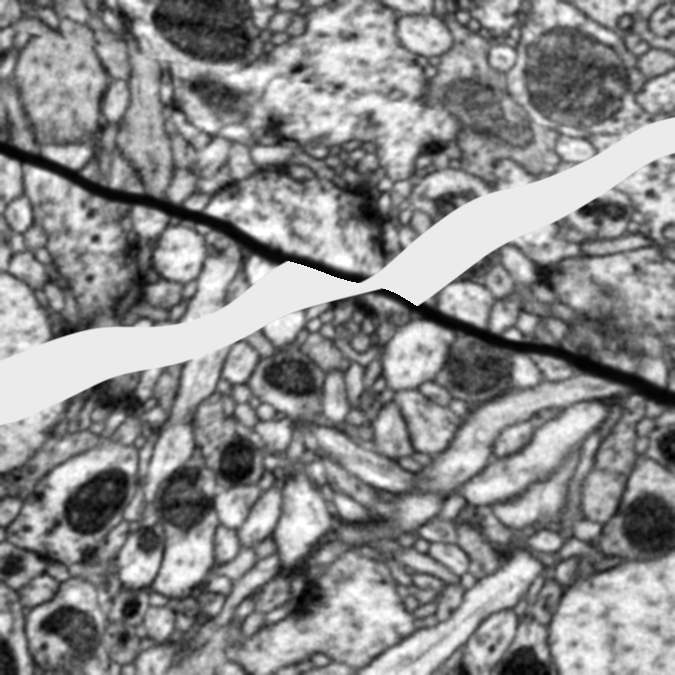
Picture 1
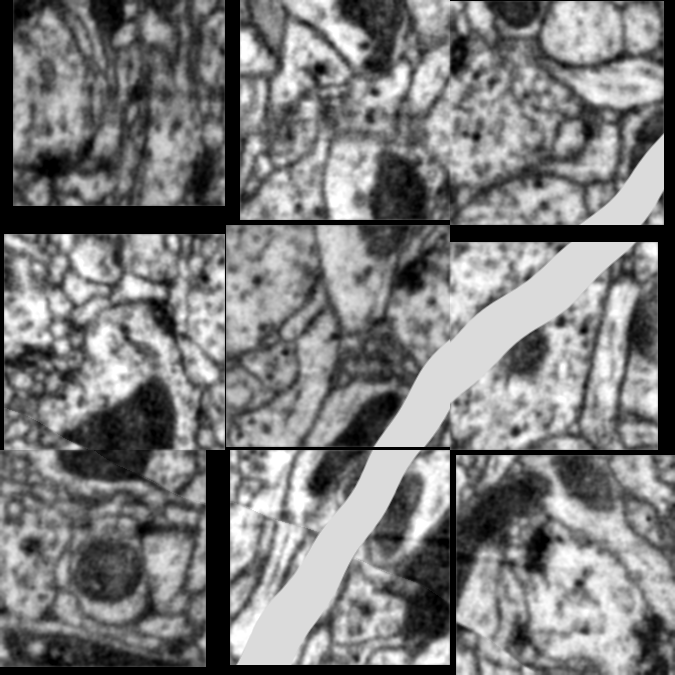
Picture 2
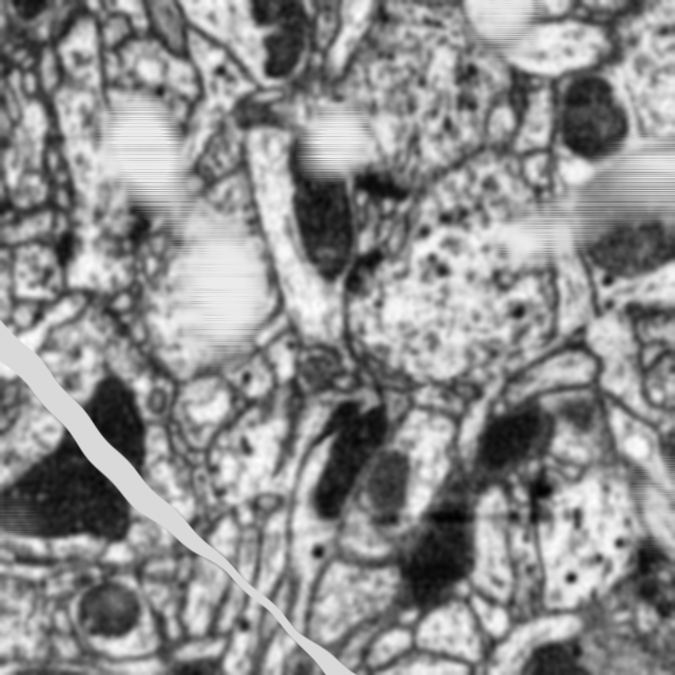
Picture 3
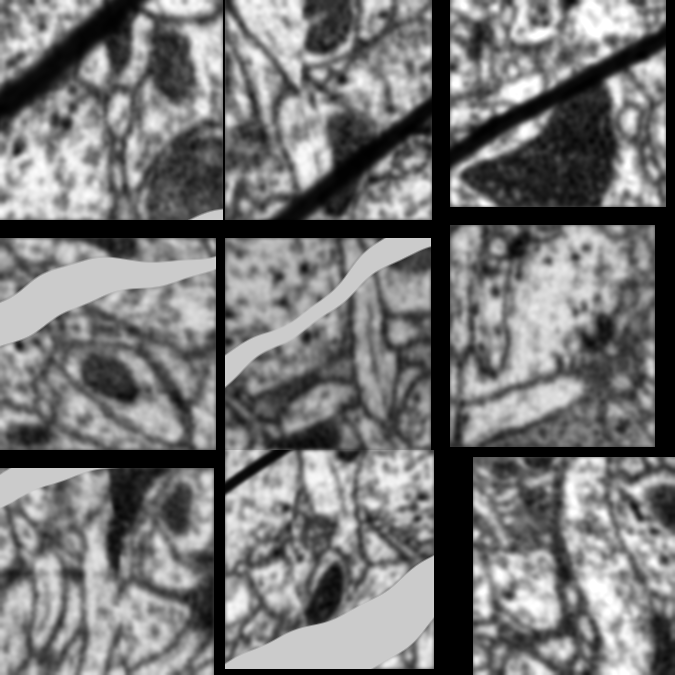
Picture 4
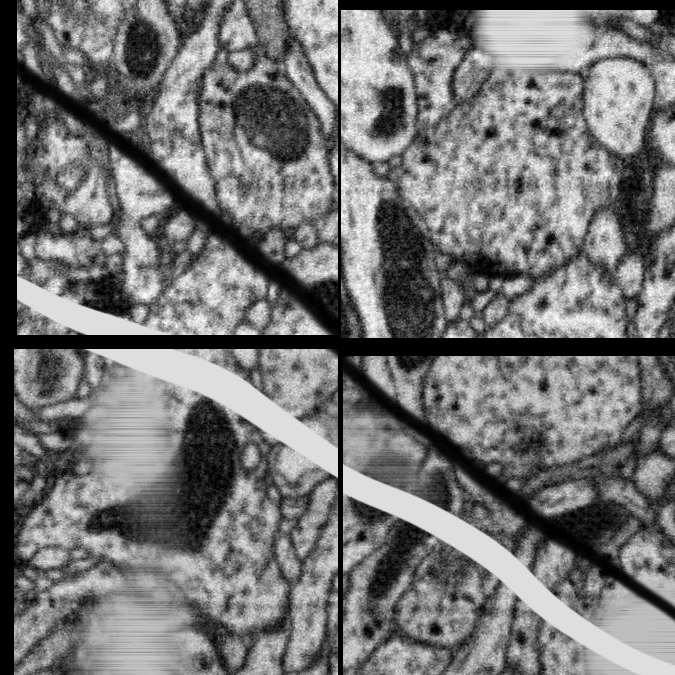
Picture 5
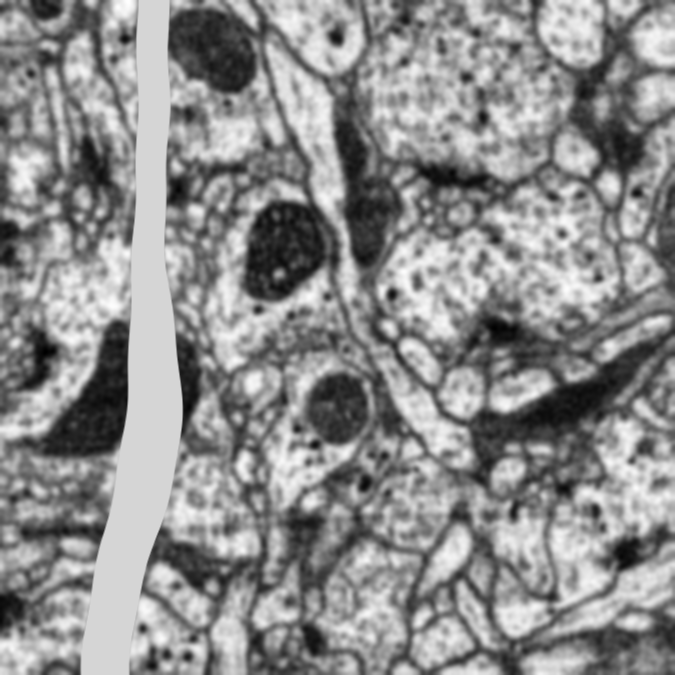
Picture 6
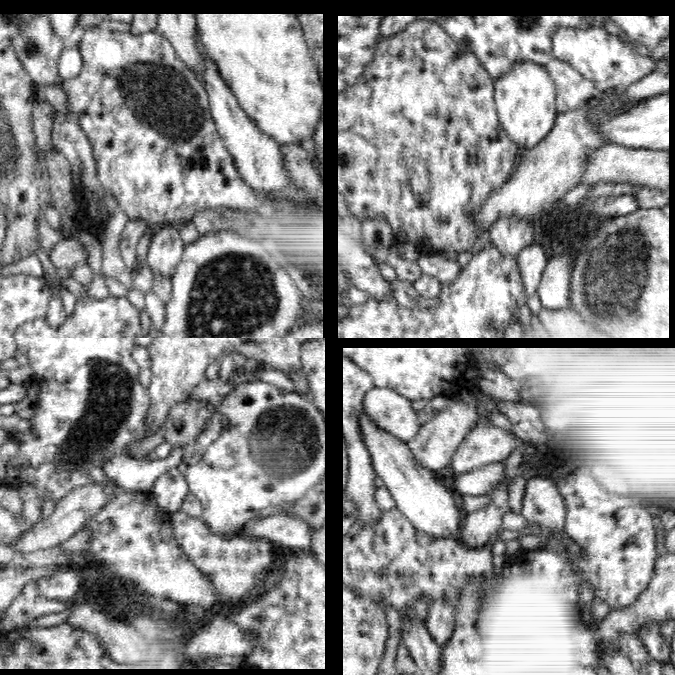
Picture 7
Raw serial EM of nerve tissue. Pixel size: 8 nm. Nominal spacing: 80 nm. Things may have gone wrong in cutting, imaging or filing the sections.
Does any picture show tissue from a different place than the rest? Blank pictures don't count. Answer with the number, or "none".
1

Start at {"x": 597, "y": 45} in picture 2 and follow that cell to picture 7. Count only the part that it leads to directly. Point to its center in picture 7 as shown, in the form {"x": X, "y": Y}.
{"x": 525, "y": 101}

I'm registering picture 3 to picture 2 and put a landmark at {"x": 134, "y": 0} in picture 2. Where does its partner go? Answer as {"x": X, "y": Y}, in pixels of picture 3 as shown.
{"x": 34, "y": 46}

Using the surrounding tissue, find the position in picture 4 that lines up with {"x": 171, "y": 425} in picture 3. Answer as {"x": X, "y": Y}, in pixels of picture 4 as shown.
{"x": 642, "y": 147}

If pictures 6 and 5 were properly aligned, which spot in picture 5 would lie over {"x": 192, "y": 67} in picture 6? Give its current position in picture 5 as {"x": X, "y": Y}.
{"x": 253, "y": 139}

